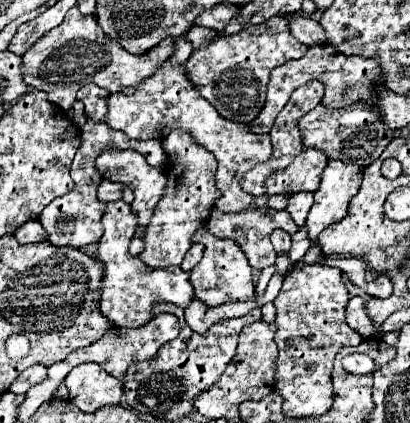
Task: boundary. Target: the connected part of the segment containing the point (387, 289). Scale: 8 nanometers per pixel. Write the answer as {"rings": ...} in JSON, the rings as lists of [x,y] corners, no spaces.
{"rings":[[[380,275],[376,281],[372,281],[372,283],[366,283],[366,285],[364,285],[364,289],[366,289],[366,293],[368,293],[370,297],[386,299],[386,297],[390,297],[390,295],[392,295],[392,289],[394,289],[394,285],[392,285],[390,277],[386,277],[386,275]]]}

